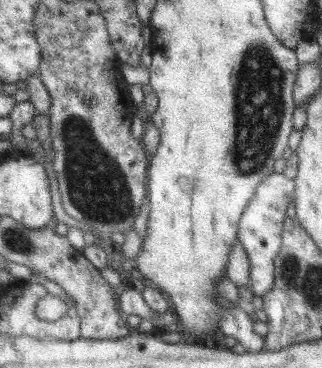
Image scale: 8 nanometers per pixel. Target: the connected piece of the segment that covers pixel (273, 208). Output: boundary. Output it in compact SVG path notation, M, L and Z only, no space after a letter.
M270 172L268 176L262 178L256 186L252 198L244 208L240 216L237 227L237 241L242 244L244 253L249 261L249 278L248 288L254 296L261 296L272 289L274 281L274 257L281 248L281 233L283 230L284 220L286 219L286 209L290 201L295 201L293 179L286 179L281 173Z

